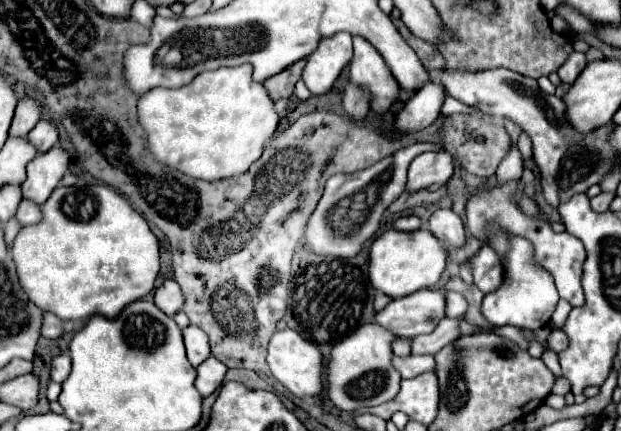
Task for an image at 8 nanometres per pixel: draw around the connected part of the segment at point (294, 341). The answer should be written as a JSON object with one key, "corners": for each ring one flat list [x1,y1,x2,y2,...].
{"corners":[[276,331,268,345,268,365,272,375,294,395,294,397,316,397,324,391,322,385,322,353,316,343,302,339,296,331]]}

